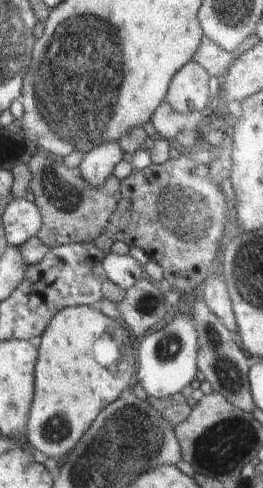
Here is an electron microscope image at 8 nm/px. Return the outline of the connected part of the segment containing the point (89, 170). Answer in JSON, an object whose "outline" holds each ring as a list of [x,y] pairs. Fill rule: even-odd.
{"outline":[[[116,140],[102,142],[83,156],[79,170],[90,186],[102,186],[106,178],[113,174],[114,166],[123,160],[124,152],[118,143]]]}

